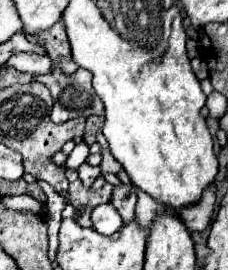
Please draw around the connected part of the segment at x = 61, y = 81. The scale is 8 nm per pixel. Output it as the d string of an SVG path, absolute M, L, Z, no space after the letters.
M54 66L52 74L34 76L34 80L40 80L52 92L54 124L62 124L70 118L80 118L80 116L86 118L94 114L100 116L104 112L102 102L92 88L92 74L84 68L78 68L72 76L66 76L64 72L60 72L58 66Z

